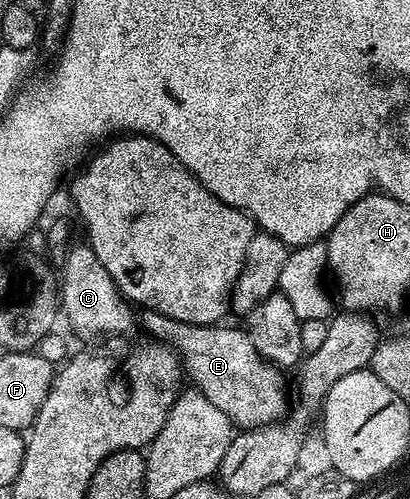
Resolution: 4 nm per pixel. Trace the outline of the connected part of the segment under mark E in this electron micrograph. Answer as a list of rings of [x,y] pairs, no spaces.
[[[144,310],[141,315],[141,318],[140,315],[138,318],[138,326],[141,326],[148,333],[145,335],[171,346],[180,355],[183,369],[190,382],[192,378],[191,385],[204,393],[206,398],[210,400],[210,404],[214,404],[214,408],[222,408],[222,412],[226,412],[226,416],[232,421],[233,427],[266,426],[281,421],[289,413],[290,401],[288,402],[288,394],[284,391],[284,378],[280,375],[283,373],[271,362],[264,361],[258,348],[254,348],[247,329],[235,330],[232,326],[224,326],[225,324],[199,326],[189,322],[179,322],[153,310]]]

